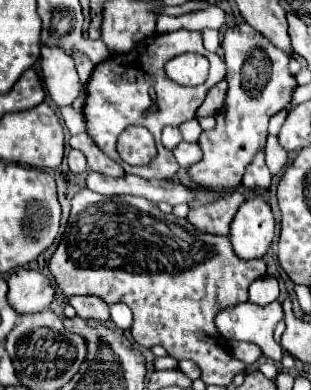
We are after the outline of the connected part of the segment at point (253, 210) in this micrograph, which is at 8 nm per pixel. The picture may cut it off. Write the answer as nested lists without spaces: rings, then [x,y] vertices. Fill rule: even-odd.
[[[261,197],[245,201],[233,223],[231,223],[231,243],[235,255],[241,259],[263,257],[275,235],[273,211]]]

